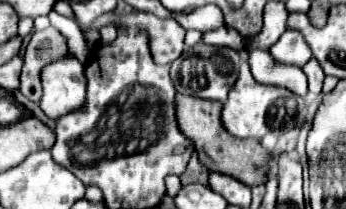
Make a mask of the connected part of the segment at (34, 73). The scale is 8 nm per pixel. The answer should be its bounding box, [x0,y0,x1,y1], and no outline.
[21,26,69,102]

